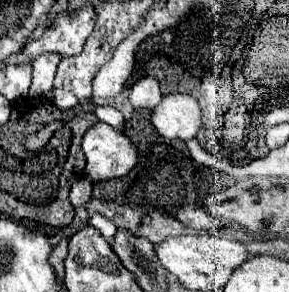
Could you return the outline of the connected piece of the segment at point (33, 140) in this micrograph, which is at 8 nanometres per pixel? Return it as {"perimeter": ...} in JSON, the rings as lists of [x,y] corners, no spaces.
{"perimeter":[[[51,123],[51,125],[43,127],[41,131],[37,131],[37,133],[29,135],[29,137],[25,137],[25,143],[23,143],[23,145],[28,151],[37,152],[41,147],[47,145],[49,139],[53,137],[53,133],[55,133],[57,129],[61,129],[61,123]]]}

